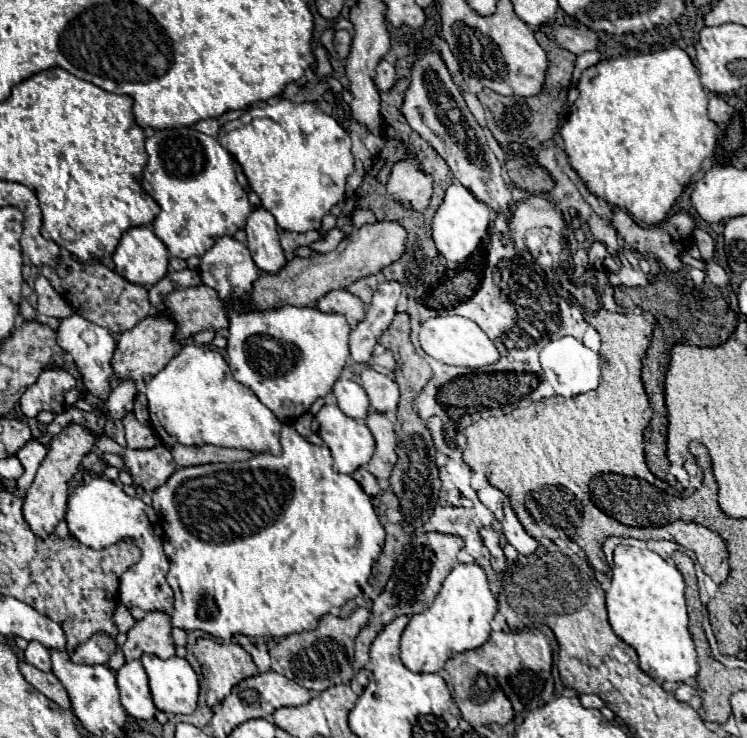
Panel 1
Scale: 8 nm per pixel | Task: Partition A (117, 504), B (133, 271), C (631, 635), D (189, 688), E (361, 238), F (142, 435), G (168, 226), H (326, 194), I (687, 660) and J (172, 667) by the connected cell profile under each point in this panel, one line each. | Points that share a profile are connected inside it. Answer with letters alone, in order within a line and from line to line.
A
B
C I
D J
E
F
G
H

